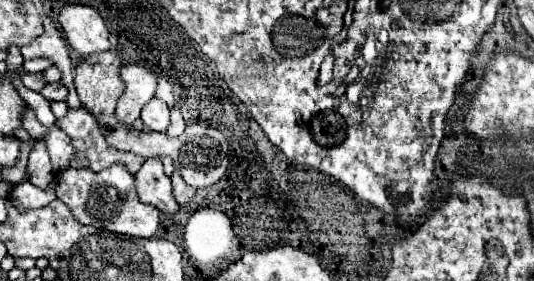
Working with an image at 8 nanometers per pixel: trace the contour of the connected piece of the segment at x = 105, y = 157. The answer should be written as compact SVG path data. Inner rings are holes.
M80 106L78 110L76 108L68 108L66 116L62 116L62 118L56 120L56 126L62 132L66 132L68 138L72 140L72 146L74 146L72 166L74 168L90 168L94 172L100 172L102 168L108 168L112 164L124 164L130 174L136 174L140 170L140 166L144 164L144 158L142 156L136 156L136 154L130 154L130 152L122 152L122 150L116 150L116 148L108 146L102 130L100 130L100 126L96 122L96 118L84 106Z

